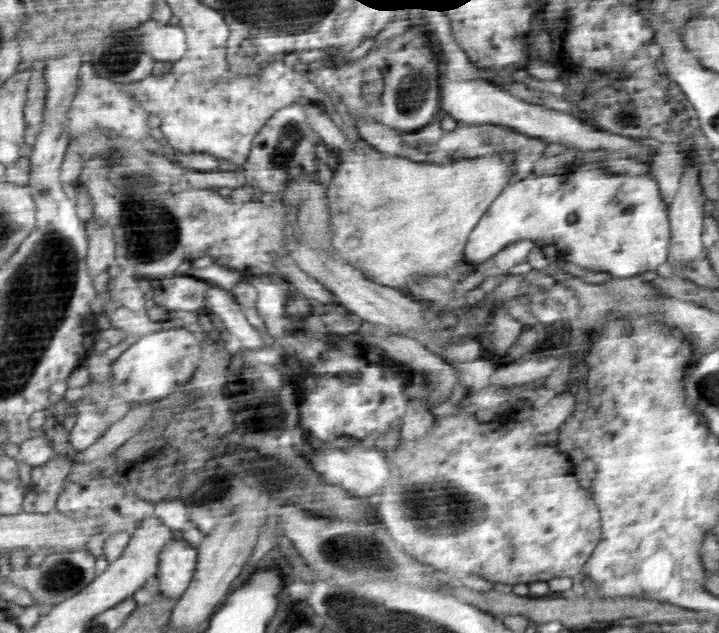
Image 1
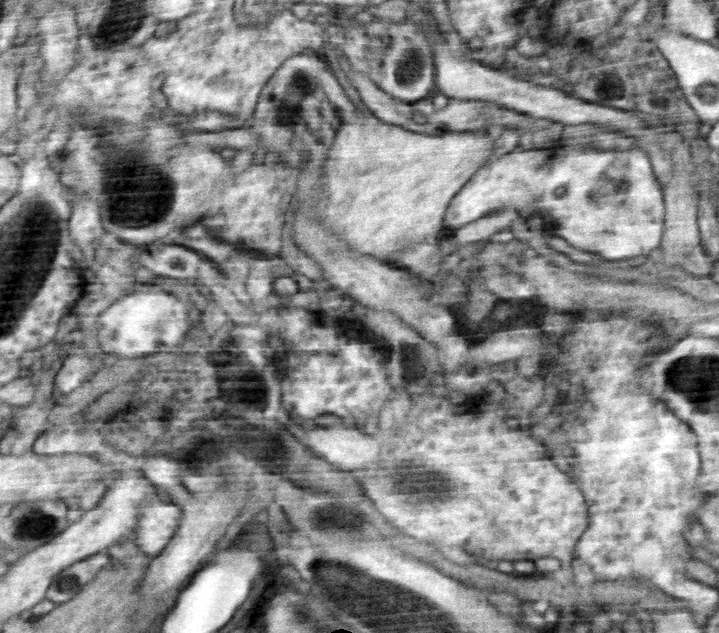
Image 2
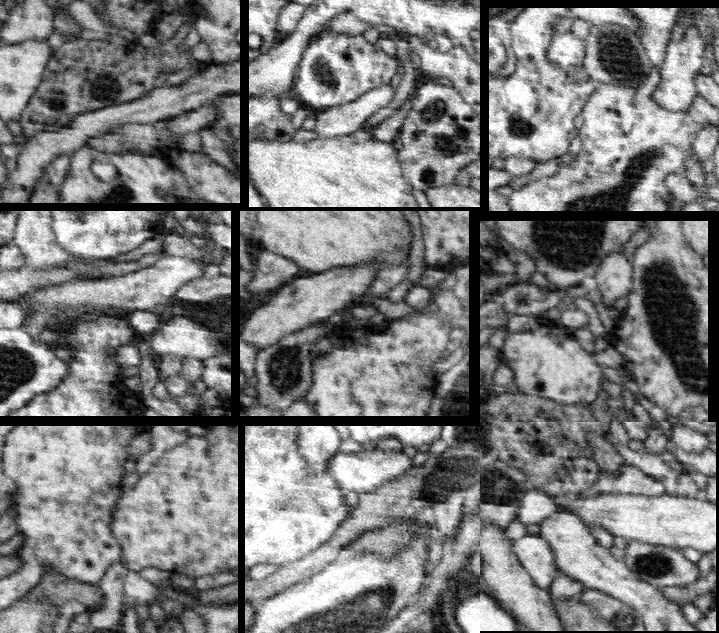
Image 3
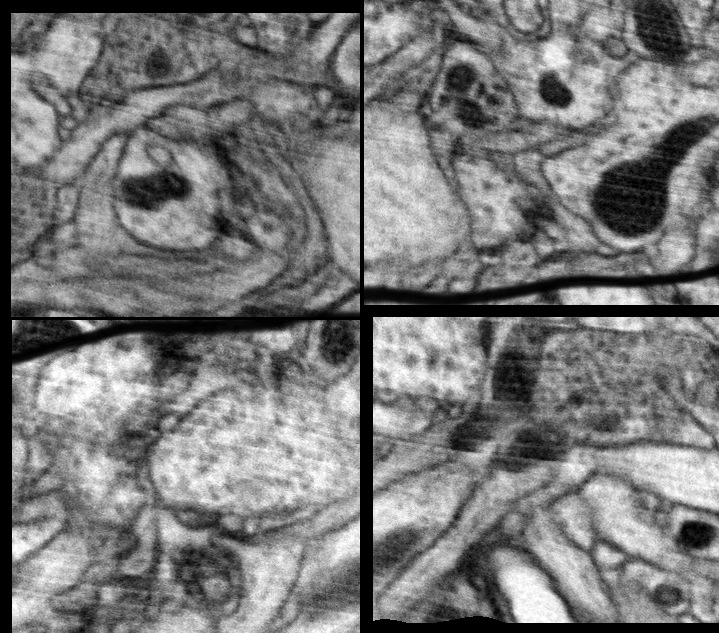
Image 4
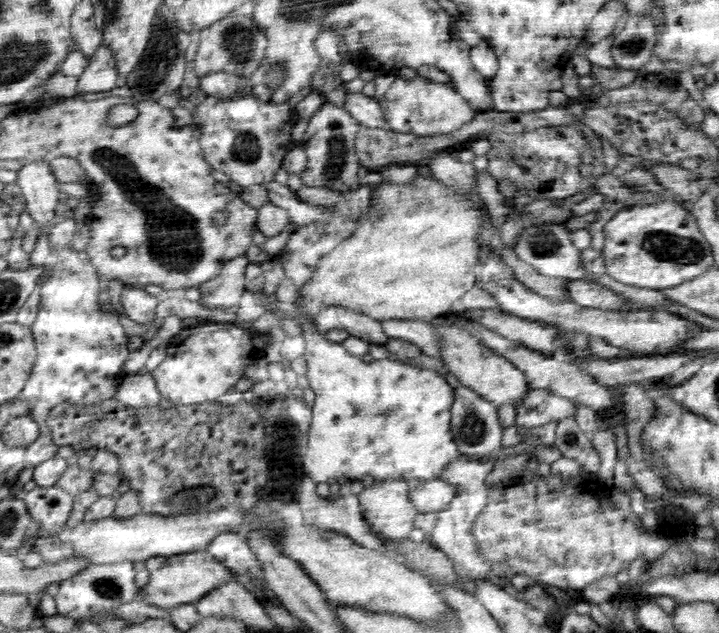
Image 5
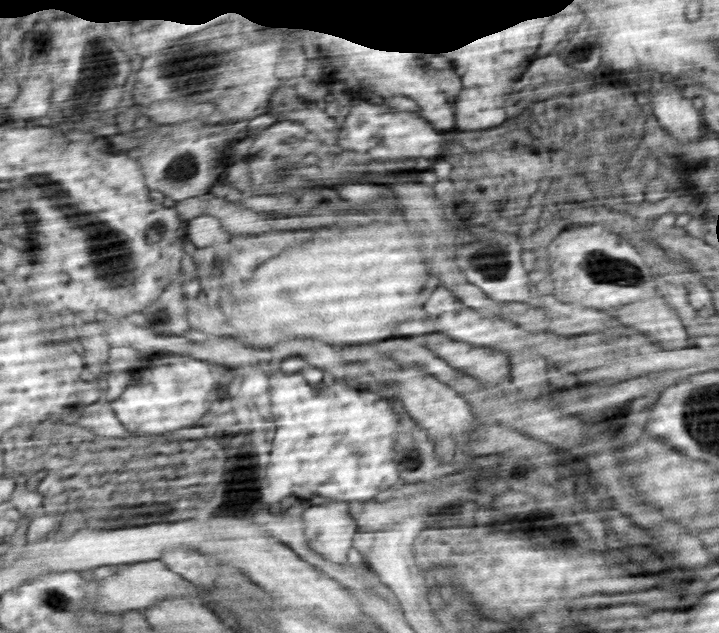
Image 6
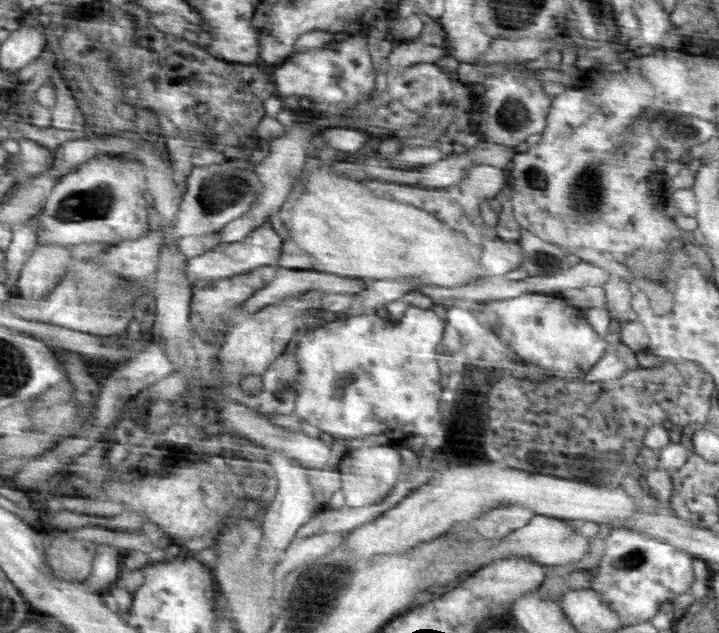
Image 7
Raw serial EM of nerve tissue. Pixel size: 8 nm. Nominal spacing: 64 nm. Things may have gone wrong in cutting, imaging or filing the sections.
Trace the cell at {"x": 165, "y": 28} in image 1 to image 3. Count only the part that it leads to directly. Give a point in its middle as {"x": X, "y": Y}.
{"x": 569, "y": 51}

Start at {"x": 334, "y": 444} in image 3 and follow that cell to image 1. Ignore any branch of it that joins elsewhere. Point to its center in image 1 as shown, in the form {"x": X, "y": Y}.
{"x": 417, "y": 417}

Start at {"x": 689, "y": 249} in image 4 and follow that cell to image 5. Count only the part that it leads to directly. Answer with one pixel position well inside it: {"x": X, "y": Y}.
{"x": 139, "y": 307}

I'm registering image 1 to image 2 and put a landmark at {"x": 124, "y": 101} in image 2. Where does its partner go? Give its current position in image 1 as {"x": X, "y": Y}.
{"x": 128, "y": 134}

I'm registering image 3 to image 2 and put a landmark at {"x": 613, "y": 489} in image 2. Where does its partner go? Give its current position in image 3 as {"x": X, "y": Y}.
{"x": 88, "y": 493}

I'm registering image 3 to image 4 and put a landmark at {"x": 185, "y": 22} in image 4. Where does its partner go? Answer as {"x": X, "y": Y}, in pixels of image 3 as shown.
{"x": 131, "y": 43}

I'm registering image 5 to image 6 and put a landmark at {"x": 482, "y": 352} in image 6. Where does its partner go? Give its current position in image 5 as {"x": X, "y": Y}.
{"x": 537, "y": 326}

